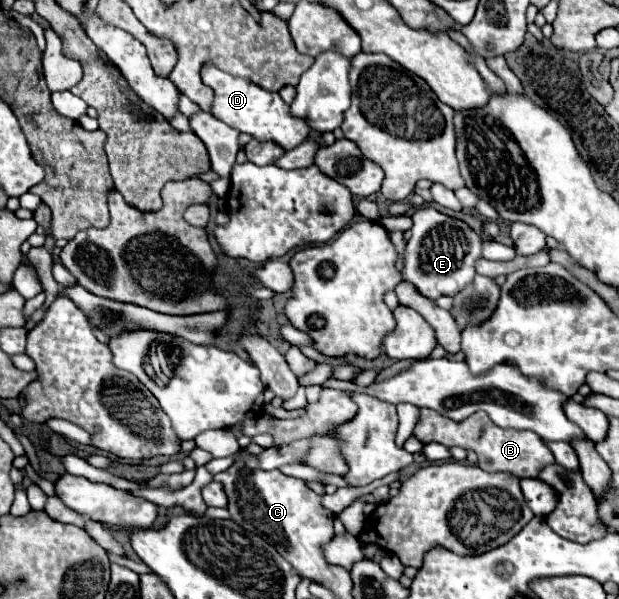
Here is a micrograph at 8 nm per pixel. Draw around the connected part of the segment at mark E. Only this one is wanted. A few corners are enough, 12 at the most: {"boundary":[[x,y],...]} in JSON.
{"boundary":[[431,206],[415,210],[403,280],[425,298],[473,282],[481,238]]}

